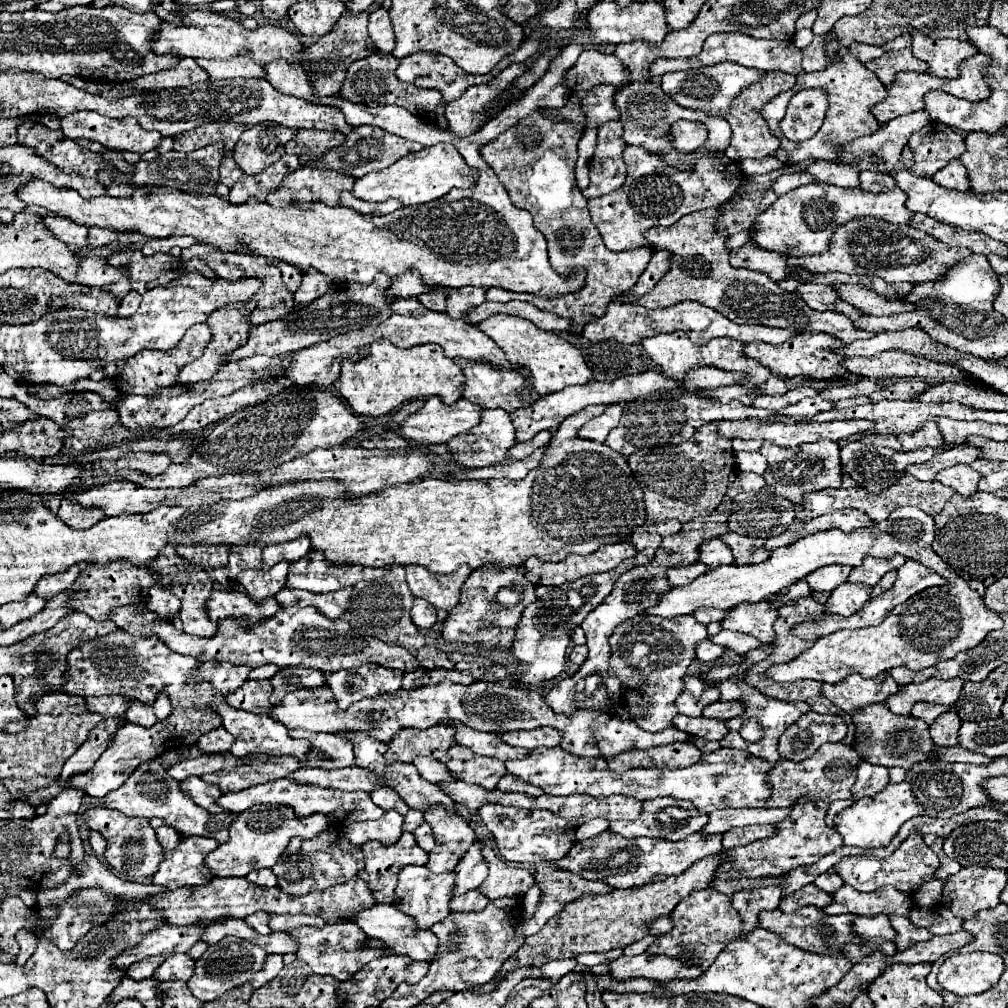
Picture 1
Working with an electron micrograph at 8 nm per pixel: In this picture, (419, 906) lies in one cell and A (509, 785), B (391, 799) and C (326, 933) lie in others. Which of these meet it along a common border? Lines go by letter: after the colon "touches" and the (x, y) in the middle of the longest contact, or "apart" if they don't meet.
A: apart
B: apart
C: apart

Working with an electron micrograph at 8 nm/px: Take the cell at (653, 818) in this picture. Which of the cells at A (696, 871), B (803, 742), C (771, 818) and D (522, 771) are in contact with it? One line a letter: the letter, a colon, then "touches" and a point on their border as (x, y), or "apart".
A: apart
B: apart
C: touches (705, 824)
D: touches (680, 799)

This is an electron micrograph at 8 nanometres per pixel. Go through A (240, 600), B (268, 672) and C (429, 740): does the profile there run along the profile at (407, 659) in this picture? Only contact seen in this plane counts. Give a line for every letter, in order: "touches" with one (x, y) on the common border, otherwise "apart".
A: touches (248, 625)
B: touches (266, 664)
C: apart

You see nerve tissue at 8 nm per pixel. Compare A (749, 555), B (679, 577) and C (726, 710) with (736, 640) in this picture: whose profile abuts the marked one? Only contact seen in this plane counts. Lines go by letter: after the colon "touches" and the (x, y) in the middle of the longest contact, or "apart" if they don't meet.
A: apart
B: apart
C: apart

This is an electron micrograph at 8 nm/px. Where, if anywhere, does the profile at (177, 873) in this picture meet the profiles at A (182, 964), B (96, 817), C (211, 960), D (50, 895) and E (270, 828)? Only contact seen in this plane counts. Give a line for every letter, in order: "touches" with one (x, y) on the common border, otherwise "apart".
A: apart
B: touches (159, 863)
C: apart
D: touches (159, 886)
E: touches (206, 864)

